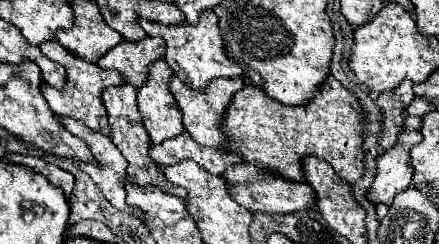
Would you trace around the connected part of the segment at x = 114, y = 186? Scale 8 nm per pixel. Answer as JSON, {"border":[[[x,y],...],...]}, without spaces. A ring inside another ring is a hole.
{"border":[[[58,118],[58,120],[74,136],[82,138],[88,144],[92,156],[100,162],[100,164],[78,162],[78,166],[82,170],[86,170],[86,174],[96,182],[96,186],[102,190],[102,194],[108,198],[108,202],[114,208],[134,214],[134,208],[126,204],[126,188],[124,188],[124,182],[128,178],[128,174],[126,174],[128,162],[124,160],[120,150],[112,144],[112,140],[100,132],[90,130],[88,126],[80,124],[78,120],[72,120],[72,118]]]}

